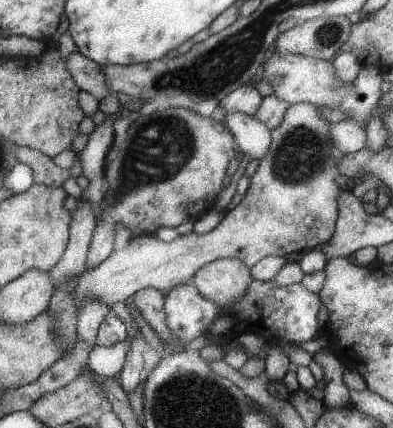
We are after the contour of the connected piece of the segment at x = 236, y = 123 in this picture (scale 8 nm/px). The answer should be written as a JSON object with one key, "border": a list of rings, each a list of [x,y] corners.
{"border":[[[226,113],[224,123],[228,125],[236,143],[240,145],[241,154],[244,155],[245,161],[252,159],[260,161],[264,153],[270,149],[271,130],[262,121],[258,121],[255,115]]]}

